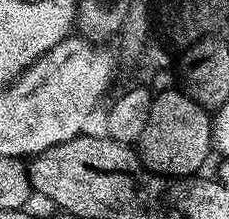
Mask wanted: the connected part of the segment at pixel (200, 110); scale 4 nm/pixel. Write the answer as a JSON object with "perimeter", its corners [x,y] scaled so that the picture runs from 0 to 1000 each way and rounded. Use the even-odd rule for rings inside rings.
{"perimeter":[[[734,406],[721,425],[690,420],[659,447],[638,530],[620,553],[620,648],[646,717],[686,753],[694,785],[747,799],[769,817],[803,817],[852,772],[891,753],[917,703],[921,598],[917,534],[891,484],[838,457],[817,425]]]}

